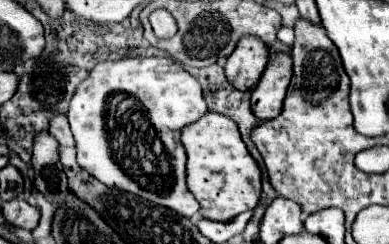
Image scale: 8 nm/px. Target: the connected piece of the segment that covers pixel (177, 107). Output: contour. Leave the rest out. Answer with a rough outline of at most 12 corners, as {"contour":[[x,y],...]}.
{"contour":[[172,58],[100,62],[68,118],[78,164],[192,218],[174,166],[208,106]]}

